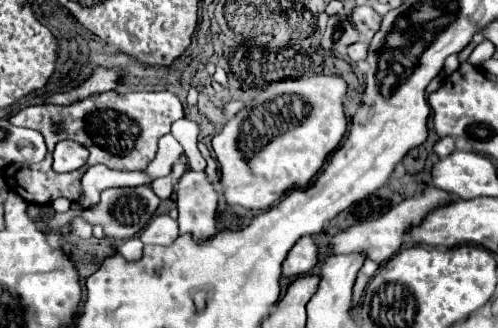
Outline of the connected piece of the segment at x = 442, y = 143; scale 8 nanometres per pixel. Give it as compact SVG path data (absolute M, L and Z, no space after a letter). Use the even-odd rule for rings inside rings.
M449 136L441 138L441 140L433 146L433 152L441 159L449 156L453 150L455 150L455 142L453 142L453 138L449 138Z

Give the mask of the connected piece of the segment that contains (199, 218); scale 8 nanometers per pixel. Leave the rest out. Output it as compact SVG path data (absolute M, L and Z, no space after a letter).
M187 170L177 182L179 232L203 242L217 234L217 192L203 172Z

